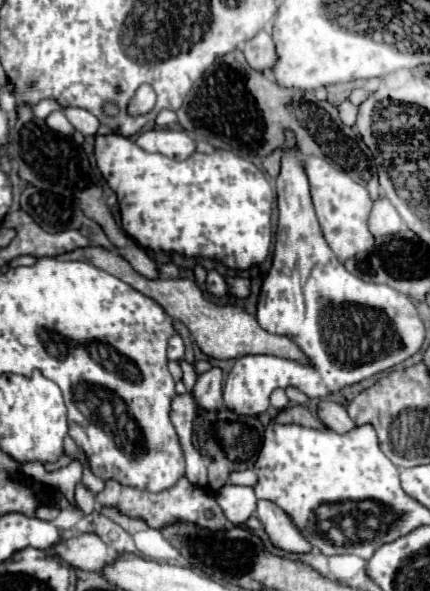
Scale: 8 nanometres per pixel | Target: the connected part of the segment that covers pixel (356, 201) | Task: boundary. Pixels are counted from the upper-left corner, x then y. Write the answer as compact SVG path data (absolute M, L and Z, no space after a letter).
M306 157L304 159L306 173L310 179L310 191L314 209L322 227L322 233L334 251L334 255L344 263L346 259L370 251L374 247L374 237L368 231L368 213L372 209L372 199L366 187L356 183L352 177L348 177L344 171L332 167L320 157Z

